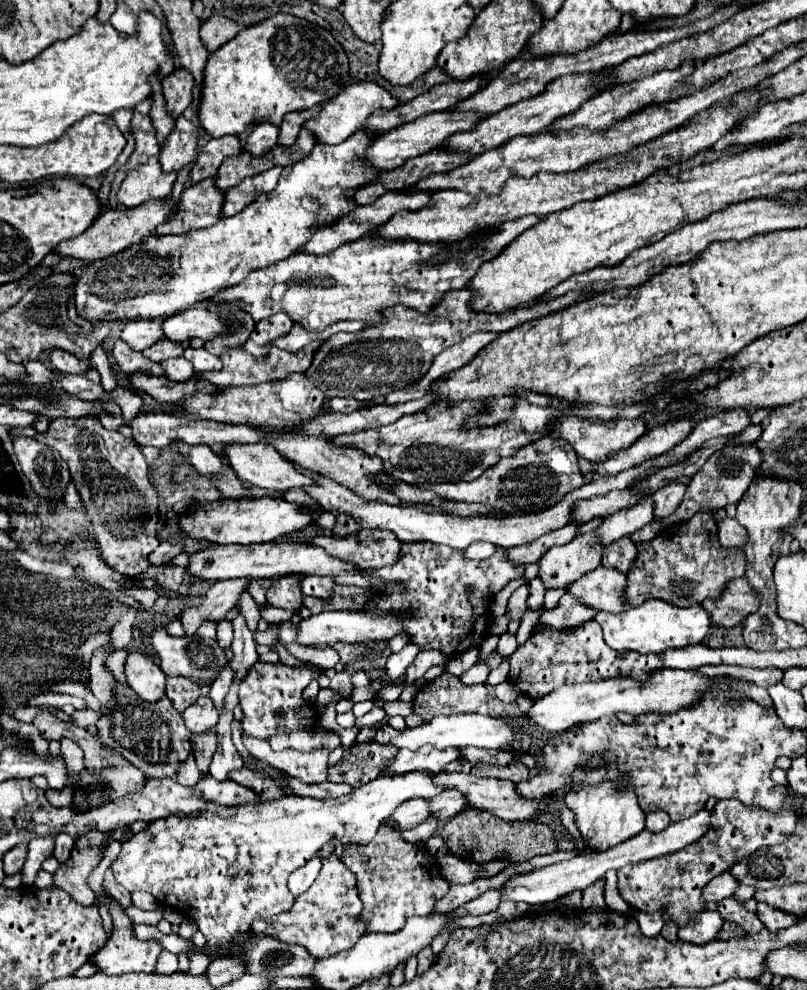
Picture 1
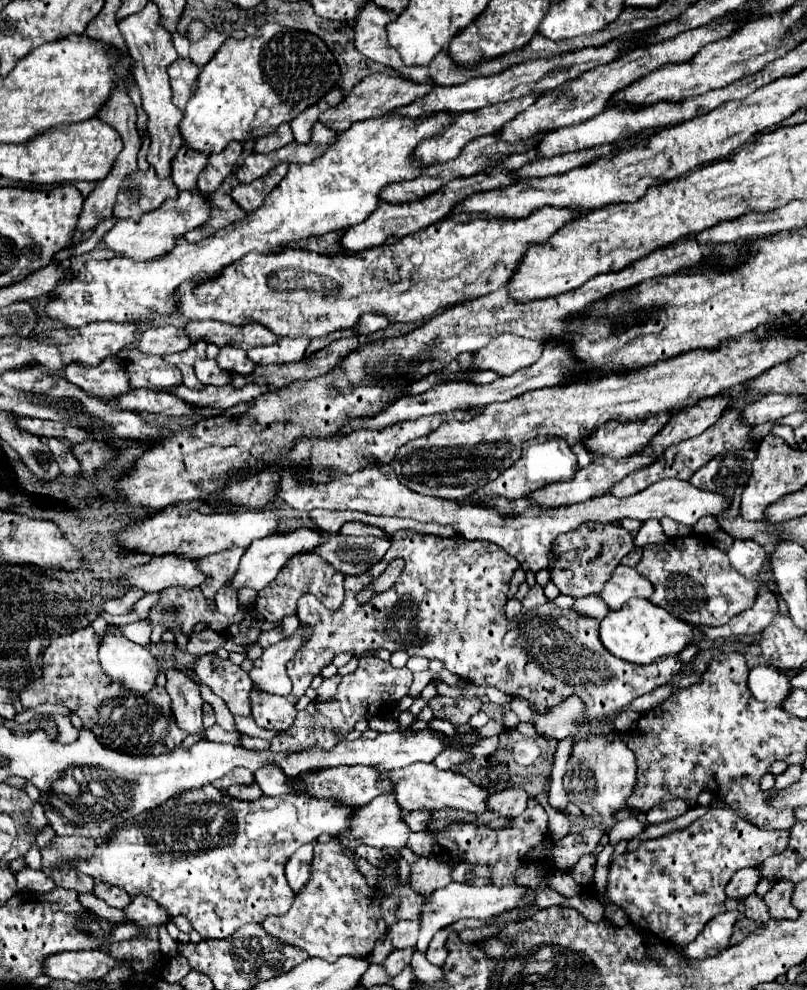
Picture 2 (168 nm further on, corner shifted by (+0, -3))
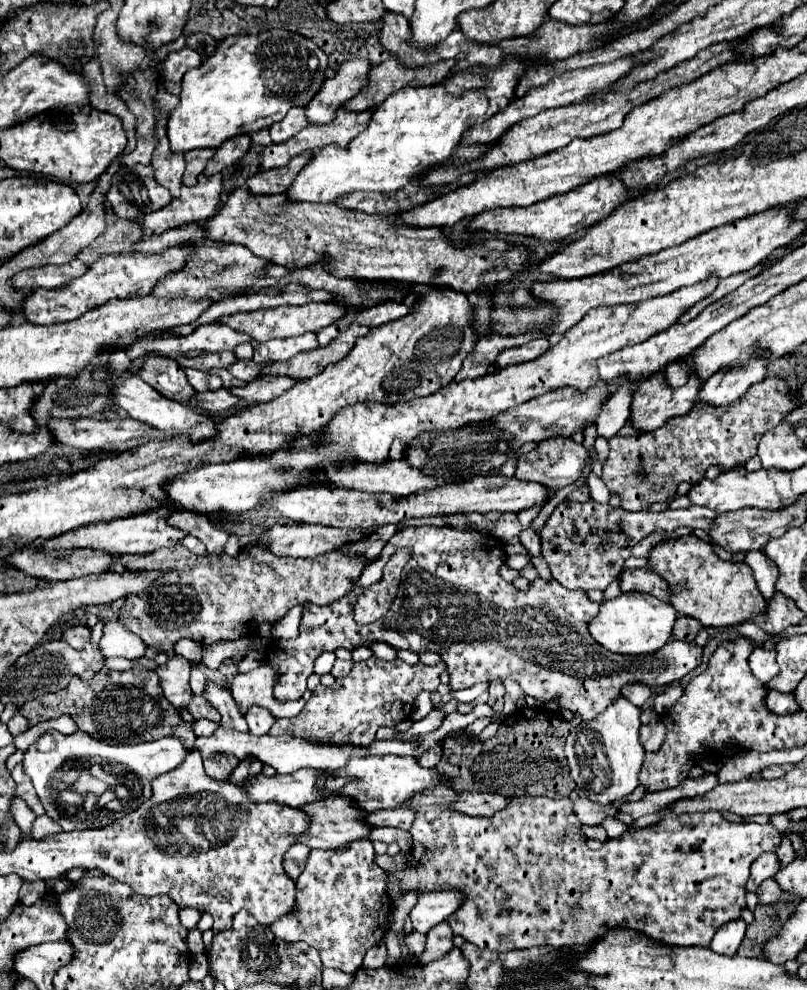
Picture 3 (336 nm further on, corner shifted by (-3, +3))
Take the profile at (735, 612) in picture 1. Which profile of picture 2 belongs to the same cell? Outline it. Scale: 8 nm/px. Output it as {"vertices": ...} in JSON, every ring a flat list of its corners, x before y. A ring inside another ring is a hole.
{"vertices":[[762,586,758,592,758,598,754,606,738,616,734,616,728,624,720,628,708,628,706,626,706,636,708,638,722,638,722,636,744,636,744,634,760,634,770,622,778,616,778,598,774,592,770,592,768,586]]}

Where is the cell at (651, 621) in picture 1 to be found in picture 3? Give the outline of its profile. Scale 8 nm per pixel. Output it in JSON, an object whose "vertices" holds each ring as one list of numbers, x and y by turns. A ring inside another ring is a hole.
{"vertices":[[621,594,619,598,601,604,599,614,589,622,589,632,597,644,617,654,653,654,673,638,673,624,677,612,669,602,653,598,651,594]]}

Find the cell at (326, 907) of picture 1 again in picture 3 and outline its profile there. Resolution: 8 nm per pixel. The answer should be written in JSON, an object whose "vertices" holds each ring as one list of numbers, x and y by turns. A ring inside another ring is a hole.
{"vertices":[[369,840,349,842,347,848,311,850,297,884,297,912,287,912,269,928,287,942,307,942,319,954,323,968,357,972,365,952,381,942,389,928,391,900,385,894,385,872,373,862]]}

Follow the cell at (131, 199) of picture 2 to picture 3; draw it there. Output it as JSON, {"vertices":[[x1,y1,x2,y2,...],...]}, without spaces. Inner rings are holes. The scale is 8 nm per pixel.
{"vertices":[[135,166,123,168,113,176,111,190,107,194,107,202,111,210,121,218,137,218,141,212,159,210,169,204,173,198,167,188,157,184,153,166]]}

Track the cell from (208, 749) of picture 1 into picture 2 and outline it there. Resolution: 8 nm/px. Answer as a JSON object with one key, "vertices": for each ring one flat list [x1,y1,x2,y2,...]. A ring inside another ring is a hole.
{"vertices":[[168,668,166,670,166,692,170,694,172,702,172,714,176,718,176,724,186,730,188,734,200,732,204,734,202,726,202,698,198,684,182,670]]}

